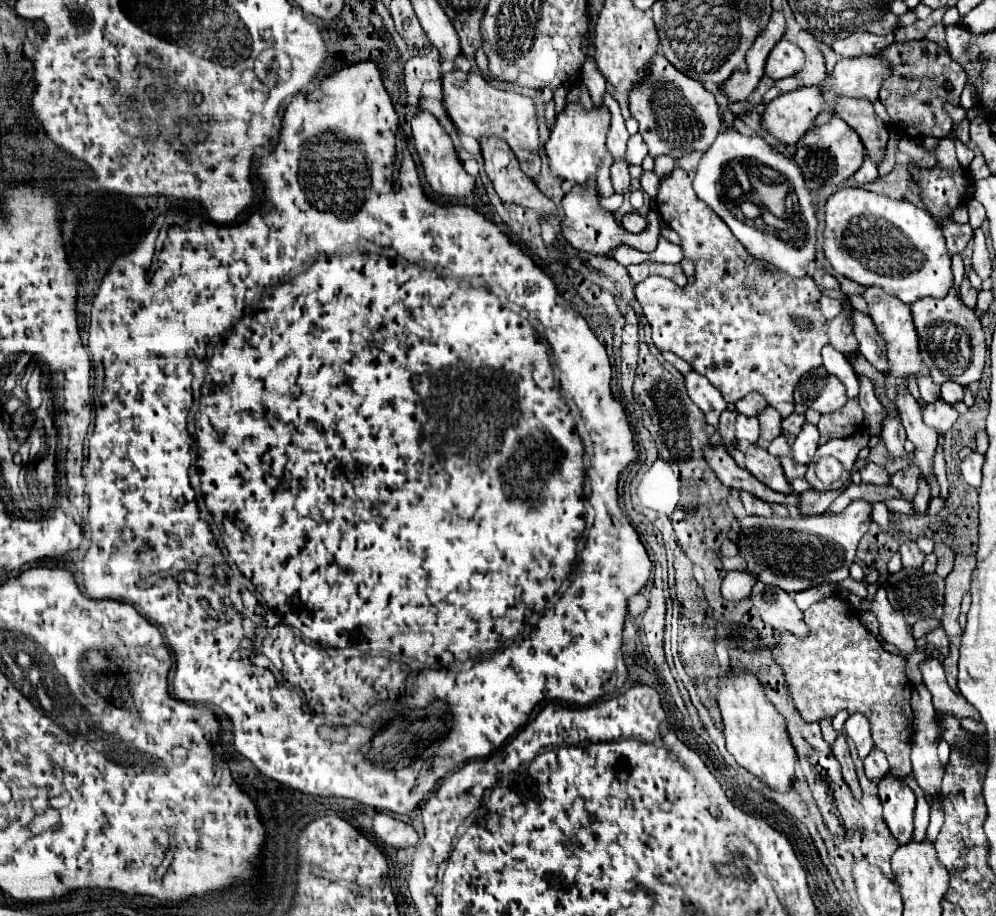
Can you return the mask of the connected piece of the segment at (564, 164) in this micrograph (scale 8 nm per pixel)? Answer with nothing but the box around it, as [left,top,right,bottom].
[545,103,615,197]

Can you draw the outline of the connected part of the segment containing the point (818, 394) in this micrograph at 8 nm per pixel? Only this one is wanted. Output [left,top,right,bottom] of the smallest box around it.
[795,367,847,413]

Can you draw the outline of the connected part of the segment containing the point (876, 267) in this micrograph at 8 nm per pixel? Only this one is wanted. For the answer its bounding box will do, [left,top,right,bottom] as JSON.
[823,189,953,305]

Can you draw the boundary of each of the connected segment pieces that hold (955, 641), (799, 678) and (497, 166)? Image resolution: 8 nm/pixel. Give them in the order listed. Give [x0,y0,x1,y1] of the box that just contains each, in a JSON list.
[[941,555,975,691],[773,597,913,779],[481,137,557,215]]

